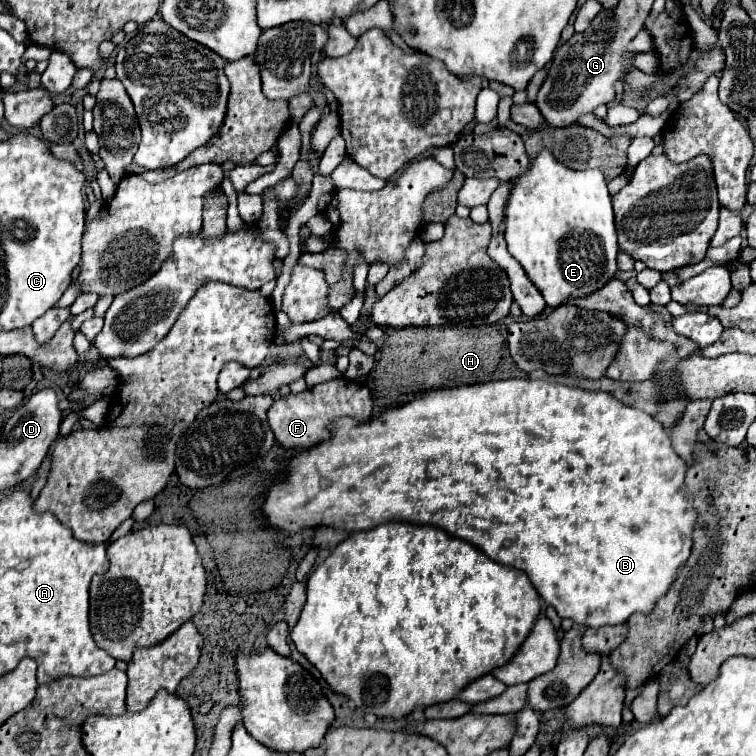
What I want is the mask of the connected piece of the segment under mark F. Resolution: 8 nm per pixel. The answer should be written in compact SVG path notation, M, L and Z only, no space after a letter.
M333 379L321 385L315 385L299 395L287 395L277 399L271 409L269 409L269 425L271 431L275 433L275 439L285 447L285 449L311 449L323 441L329 439L331 435L331 423L341 419L341 417L353 417L361 423L365 423L371 417L371 393L365 385L349 381L349 379Z

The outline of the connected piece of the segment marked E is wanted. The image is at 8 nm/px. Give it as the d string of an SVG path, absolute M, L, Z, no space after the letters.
M543 147L537 157L533 157L529 161L529 167L525 169L525 173L521 173L519 177L515 177L511 181L511 191L509 191L509 199L507 199L507 205L505 205L505 241L507 241L507 249L509 253L521 263L521 267L525 269L527 277L535 283L535 287L541 291L545 303L549 307L557 307L561 305L561 301L565 301L567 297L577 297L577 295L587 295L587 293L593 293L597 287L603 287L617 271L617 233L615 233L615 219L613 219L613 207L611 207L611 195L607 191L607 181L603 177L603 173L599 169L583 169L583 171L577 171L577 169L569 169L567 165L563 165L561 161L557 161L553 157L553 153Z

